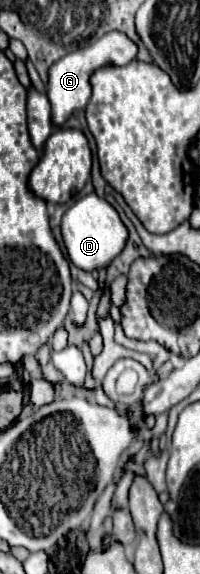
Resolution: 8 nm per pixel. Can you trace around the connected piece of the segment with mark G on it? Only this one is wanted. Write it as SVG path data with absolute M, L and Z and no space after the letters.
M110 31L104 37L100 37L96 43L82 47L82 49L76 49L72 53L68 53L66 57L58 59L48 71L48 85L46 85L46 95L48 95L48 101L52 105L52 125L56 125L56 127L64 125L74 111L86 107L86 103L90 99L90 91L92 91L90 77L98 69L108 67L108 65L114 65L114 67L128 65L130 61L134 61L136 51L138 51L136 43L132 43L124 33Z

